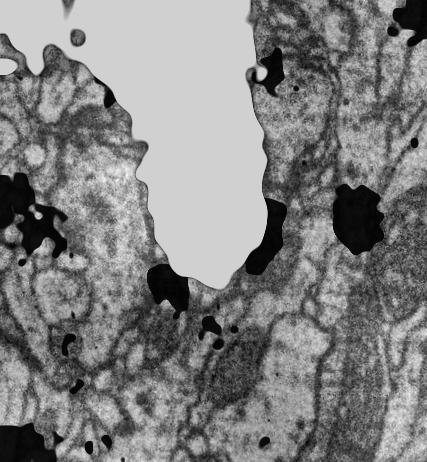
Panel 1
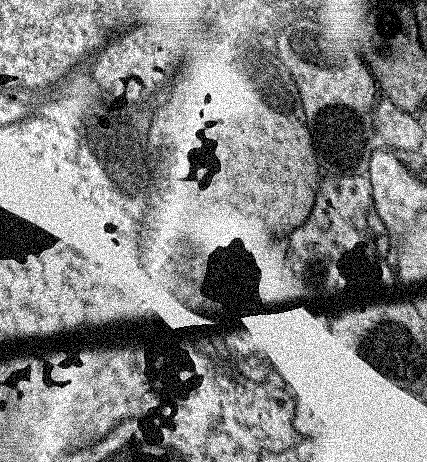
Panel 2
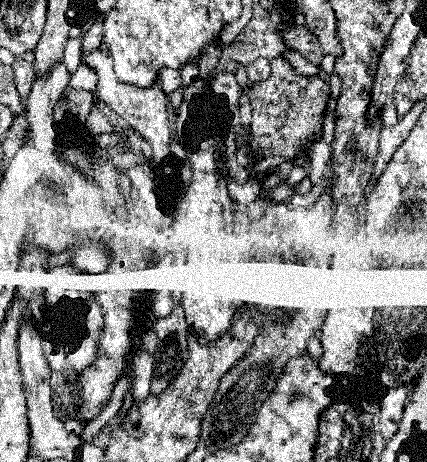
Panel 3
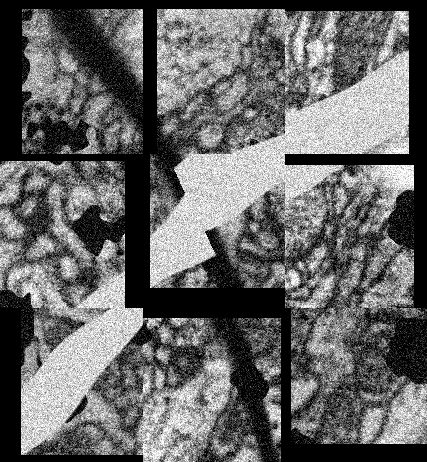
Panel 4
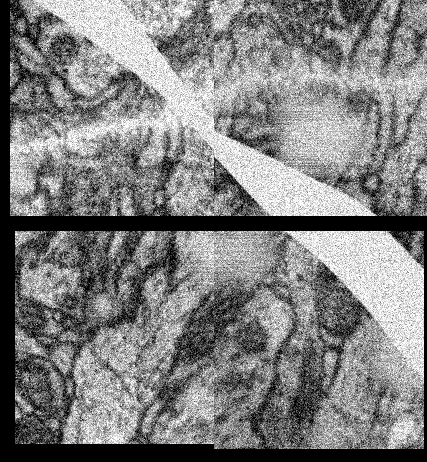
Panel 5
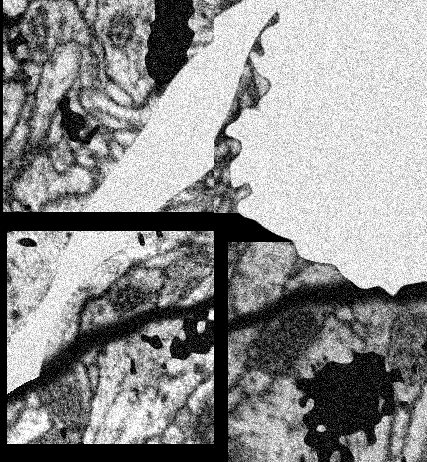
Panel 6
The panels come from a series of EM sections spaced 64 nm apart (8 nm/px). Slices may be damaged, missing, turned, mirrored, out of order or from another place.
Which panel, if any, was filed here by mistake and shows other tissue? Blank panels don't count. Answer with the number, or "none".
2

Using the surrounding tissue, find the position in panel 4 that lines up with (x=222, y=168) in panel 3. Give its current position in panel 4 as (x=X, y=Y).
(x=233, y=232)

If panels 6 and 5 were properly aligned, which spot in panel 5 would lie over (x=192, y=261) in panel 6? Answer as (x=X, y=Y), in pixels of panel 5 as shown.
(x=129, y=207)

